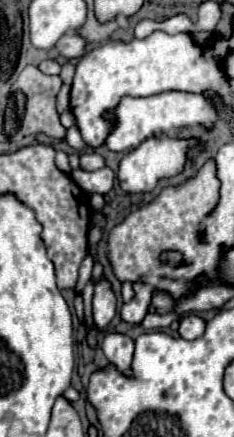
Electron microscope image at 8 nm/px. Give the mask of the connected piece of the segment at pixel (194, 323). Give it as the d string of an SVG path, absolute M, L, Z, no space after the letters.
M193 314L183 316L179 322L179 336L185 340L195 340L199 336L203 336L205 332L205 322Z

